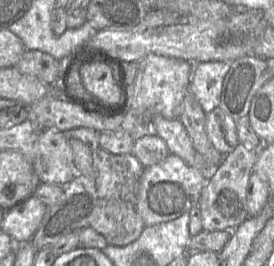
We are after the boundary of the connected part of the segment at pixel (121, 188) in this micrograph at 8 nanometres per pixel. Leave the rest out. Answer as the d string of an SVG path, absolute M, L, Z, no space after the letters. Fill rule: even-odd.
M98 148L93 170L87 175L76 175L62 185L63 199L46 206L40 226L30 239L36 250L86 227L100 233L109 245L123 246L136 241L146 228L137 211L137 192L144 168L133 154L112 154Z

